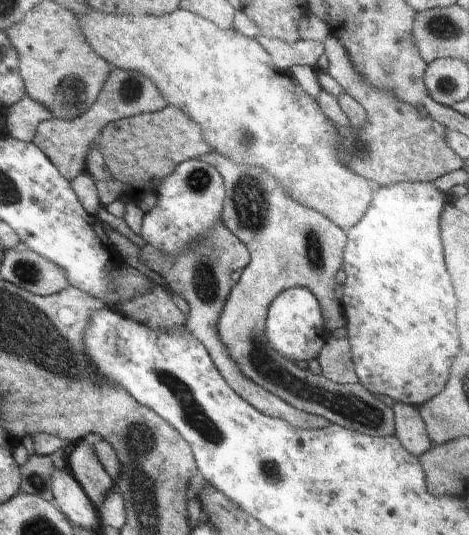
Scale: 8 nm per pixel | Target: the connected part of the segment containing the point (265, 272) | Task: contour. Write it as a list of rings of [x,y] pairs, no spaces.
[[[214,152],[199,158],[214,166],[223,177],[225,200],[221,219],[248,248],[251,259],[228,294],[217,321],[218,335],[230,357],[247,378],[296,409],[361,434],[394,436],[393,409],[364,389],[360,382],[342,385],[323,375],[314,375],[276,353],[265,338],[267,311],[272,300],[282,291],[295,287],[309,289],[316,296],[322,308],[323,325],[329,334],[347,324],[341,301],[334,292],[336,275],[343,264],[347,232],[323,213],[291,198],[285,187],[264,168],[238,165]]]

